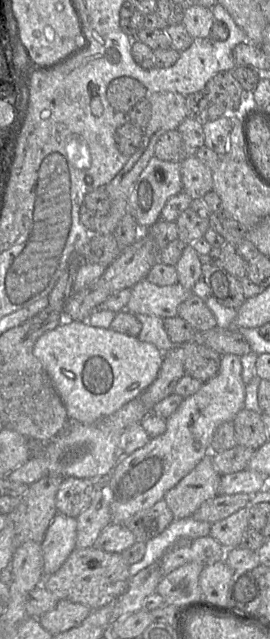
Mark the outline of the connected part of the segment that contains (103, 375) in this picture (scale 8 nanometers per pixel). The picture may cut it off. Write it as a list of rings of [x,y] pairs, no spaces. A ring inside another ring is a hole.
[[[64,320],[35,343],[34,356],[46,370],[68,413],[68,421],[94,424],[141,395],[156,379],[164,354],[153,344],[110,328],[97,328],[87,322]]]

